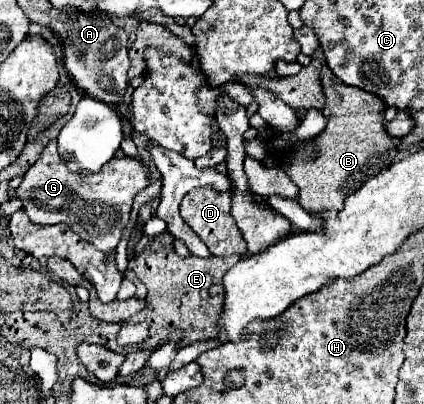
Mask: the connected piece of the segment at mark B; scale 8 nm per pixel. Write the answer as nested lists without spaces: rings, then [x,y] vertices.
[[[327,66],[321,70],[321,84],[327,96],[327,104],[323,108],[327,126],[315,138],[319,158],[307,160],[301,150],[293,150],[283,164],[283,170],[299,186],[301,208],[311,214],[339,212],[343,208],[343,200],[357,188],[361,188],[361,184],[369,176],[375,176],[377,172],[389,168],[397,154],[393,138],[385,132],[387,106],[379,96],[343,84]]]

